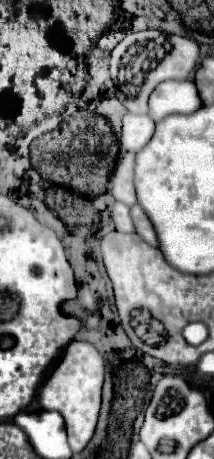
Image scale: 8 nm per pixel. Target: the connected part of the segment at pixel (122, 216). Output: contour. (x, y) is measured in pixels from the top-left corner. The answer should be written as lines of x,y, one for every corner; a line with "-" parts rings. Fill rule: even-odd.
121,202
115,204
113,208
113,220
115,220
115,228
121,232
133,232
133,222
129,218
129,208

